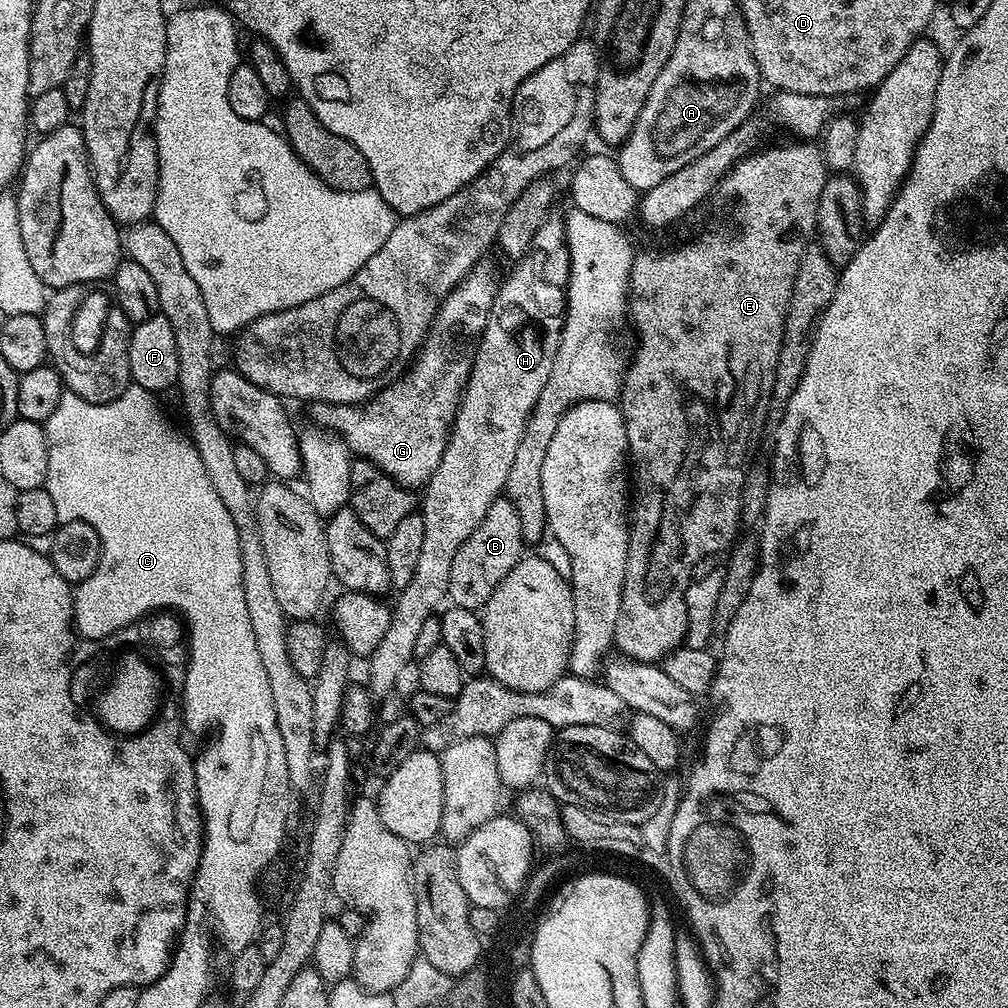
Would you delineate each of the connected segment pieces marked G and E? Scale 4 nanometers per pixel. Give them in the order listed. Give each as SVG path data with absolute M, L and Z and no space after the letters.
M488 258L481 259L440 303L440 309L432 320L432 327L428 329L424 343L420 345L404 375L361 405L313 403L312 416L316 419L313 421L339 436L347 444L349 452L359 459L378 465L390 479L397 480L406 488L423 489L434 470L438 470L438 462L442 462L442 454L448 445L448 435L452 433L452 423L455 422L456 412L460 408L460 395L463 394L472 373L476 347L490 318L497 287L498 275L496 276L495 266Z
M792 142L796 144L780 144L777 148L764 148L753 150L744 156L724 175L723 180L718 185L718 193L729 204L732 209L729 210L728 216L732 220L728 220L725 224L716 224L713 228L708 228L705 232L697 234L693 240L688 240L684 244L684 248L672 248L669 252L644 252L635 257L632 266L632 277L628 286L628 300L627 300L627 315L631 318L632 324L636 327L636 353L632 356L632 361L627 361L626 367L623 369L623 380L621 382L621 390L618 399L618 407L622 416L628 416L628 436L632 436L632 452L636 452L636 460L640 460L640 472L634 477L634 511L630 516L630 527L628 529L628 553L626 554L626 578L622 586L622 610L618 614L618 622L616 623L616 638L614 641L615 647L619 649L623 655L629 656L631 660L641 660L646 664L655 664L663 661L665 656L668 656L676 648L681 647L685 643L687 637L687 608L686 608L686 590L688 584L694 579L693 572L696 564L700 559L707 556L715 557L718 552L727 553L729 549L735 545L738 539L736 531L742 528L741 508L742 508L742 492L743 486L746 482L749 469L753 467L752 451L756 448L756 443L760 440L760 431L764 428L764 419L768 416L768 408L773 407L772 391L774 390L774 374L776 373L776 359L780 353L782 346L782 338L784 337L784 315L788 313L788 303L790 302L790 294L794 290L794 278L798 274L798 262L802 262L802 254L813 243L816 236L816 215L818 214L818 198L822 194L822 186L829 178L828 167L824 164L824 153L819 147L816 148L815 143L812 142Z

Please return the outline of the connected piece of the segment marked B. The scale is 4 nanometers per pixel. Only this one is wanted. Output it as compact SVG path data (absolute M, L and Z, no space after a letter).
M507 498L495 500L490 510L486 510L486 518L482 518L478 530L474 530L474 534L462 542L462 550L458 550L458 555L454 558L447 599L457 608L483 609L490 594L498 590L502 578L514 570L525 552L522 523L514 502Z

